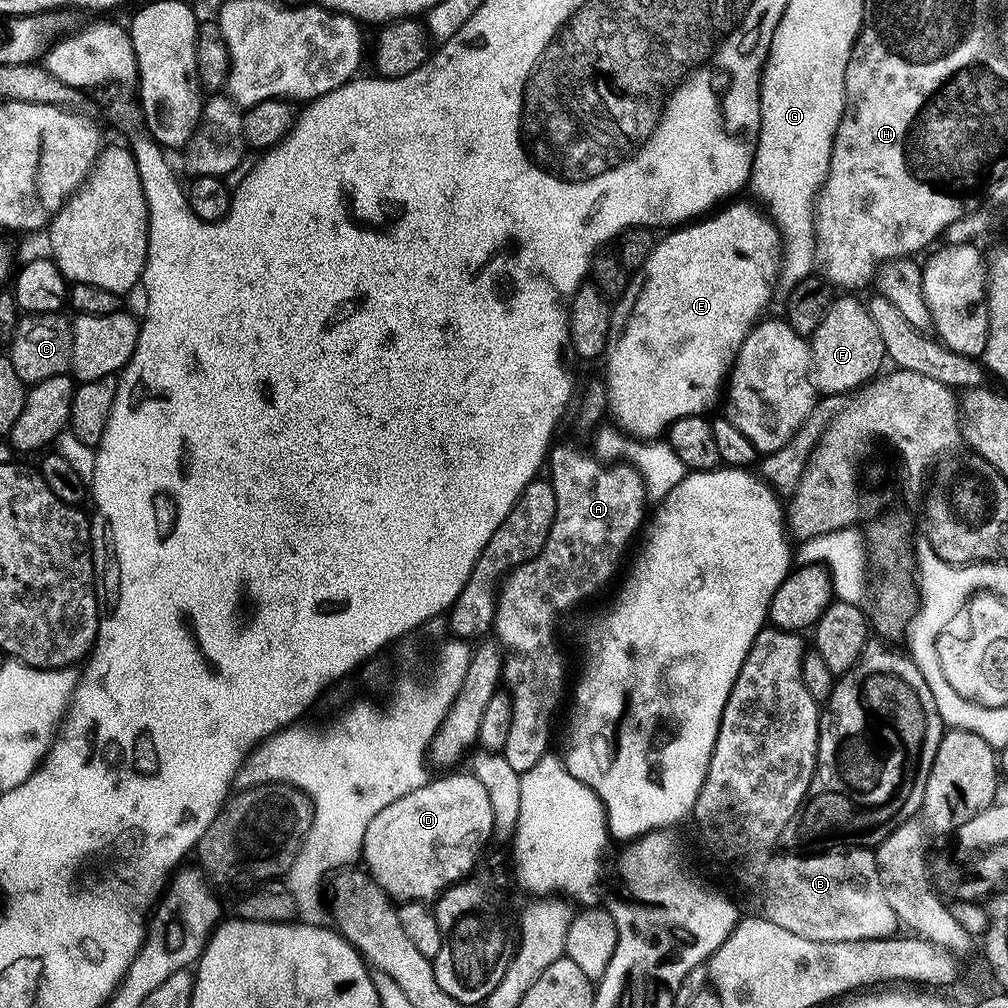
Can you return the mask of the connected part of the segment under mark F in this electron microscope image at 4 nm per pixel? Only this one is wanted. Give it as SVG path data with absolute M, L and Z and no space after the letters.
M837 295L830 310L826 310L826 318L822 318L818 330L810 337L814 375L819 387L828 394L849 394L863 389L886 364L882 334L878 334L867 303L852 296L855 295Z

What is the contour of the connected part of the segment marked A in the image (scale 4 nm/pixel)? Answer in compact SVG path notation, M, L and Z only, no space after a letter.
M557 443L546 457L546 479L552 485L556 503L550 534L536 557L508 573L498 589L495 604L494 636L497 636L495 639L503 649L502 684L512 704L502 755L511 769L518 773L530 770L530 766L545 759L547 752L544 751L548 748L552 715L555 714L560 699L563 696L565 699L566 696L564 656L560 653L560 644L556 641L555 634L552 633L556 619L563 612L578 607L583 600L598 595L611 582L628 543L637 539L646 520L644 483L633 468L622 463L601 464L591 451L583 452L576 444L559 444Z

